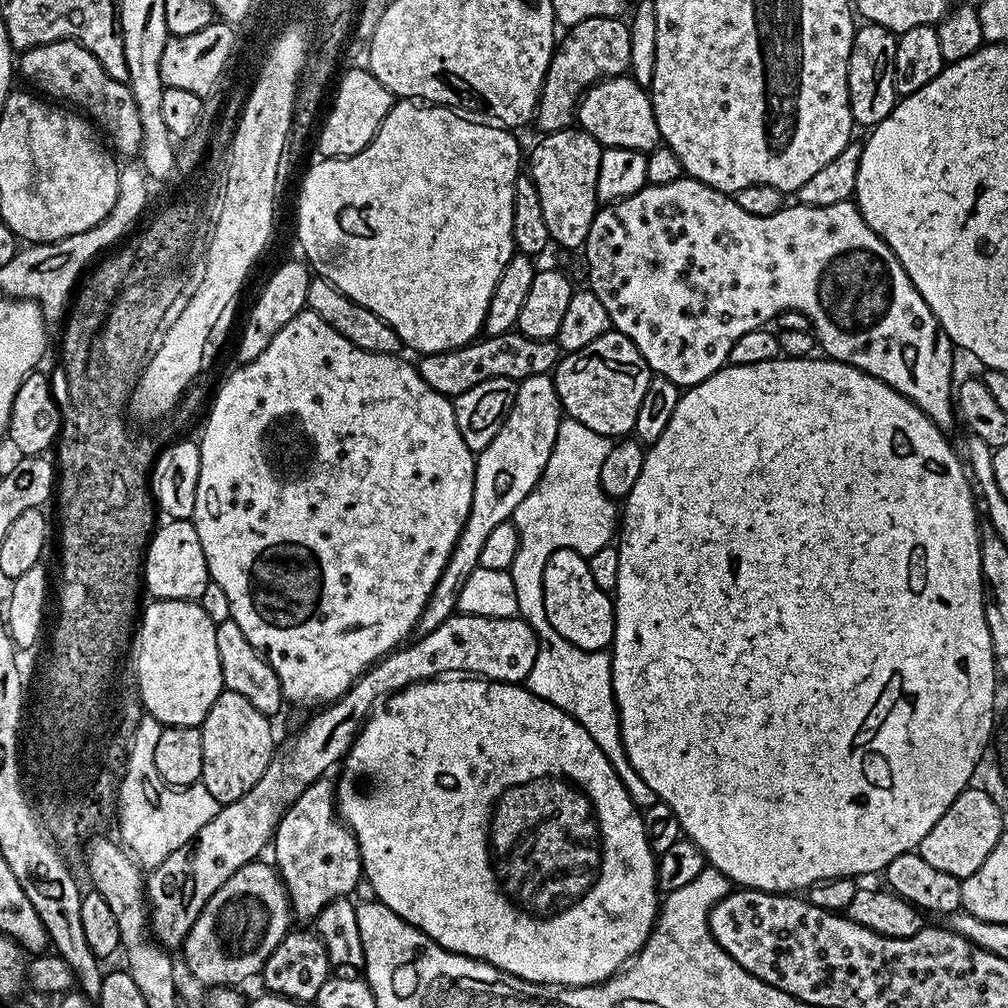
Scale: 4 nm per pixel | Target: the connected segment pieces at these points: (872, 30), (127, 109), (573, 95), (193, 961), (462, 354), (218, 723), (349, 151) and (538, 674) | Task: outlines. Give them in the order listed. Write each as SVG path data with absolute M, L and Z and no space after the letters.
M861 23L852 39L848 63L848 101L853 121L871 130L894 110L898 99L894 86L894 54L897 37L880 24Z
M59 40L25 48L18 56L18 72L19 75L21 72L30 83L37 84L45 97L56 102L69 100L72 103L69 105L83 113L103 133L107 143L121 157L141 155L144 146L144 127L131 87L124 80L110 78L110 74L106 74L98 58L94 58L94 54L86 50L86 46L82 46L77 40Z
M619 15L586 18L585 21L569 27L559 37L540 91L540 102L536 105L534 124L541 128L541 133L573 127L580 97L593 84L607 80L609 76L625 75L629 71L630 30L628 24L622 20Z
M253 862L242 866L220 889L212 895L210 902L202 910L187 940L182 946L182 953L188 959L188 968L196 980L209 986L240 986L243 980L251 976L259 977L266 966L266 960L282 938L288 935L294 924L292 901L288 899L288 887L280 873L271 863Z
M519 330L503 332L497 336L477 338L461 348L451 348L445 352L426 352L419 357L418 367L422 382L438 394L455 398L466 394L478 382L490 378L510 378L514 381L525 380L531 376L551 373L558 363L558 345L555 339L539 340L522 334Z
M223 691L210 706L203 724L199 725L202 734L202 774L199 783L214 794L222 806L242 798L256 785L258 778L266 770L274 755L272 748L272 724L242 694Z
M367 67L352 68L340 80L336 88L336 97L332 100L332 109L328 117L319 125L320 128L320 153L324 158L339 158L353 156L369 144L374 134L379 130L380 123L394 103L394 97Z
M571 418L561 419L558 426L558 438L554 442L554 450L550 454L550 462L546 462L546 470L540 476L536 489L514 510L511 523L515 524L520 533L520 545L514 554L510 573L514 582L515 593L518 598L518 613L528 621L529 626L535 630L540 638L538 658L534 658L534 670L530 670L526 681L528 691L541 696L546 702L558 706L566 714L578 721L598 742L598 750L606 754L606 758L620 773L620 779L625 782L639 781L638 770L634 770L626 758L626 750L622 742L620 729L620 711L616 709L616 699L612 689L612 657L607 651L587 652L562 638L550 626L544 609L544 595L542 594L542 570L546 570L546 558L554 554L554 550L572 548L581 552L585 558L592 556L594 550L602 550L602 546L613 543L618 532L618 508L611 496L606 495L600 485L600 471L602 461L606 458L610 447L609 437L590 430L590 426L582 426L582 422Z

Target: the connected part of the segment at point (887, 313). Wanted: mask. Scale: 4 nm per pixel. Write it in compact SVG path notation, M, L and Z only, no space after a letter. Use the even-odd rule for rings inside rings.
M681 178L666 186L648 184L630 198L618 200L614 204L604 204L597 211L594 222L590 222L588 241L582 249L582 255L588 259L587 287L598 298L598 302L606 306L609 325L615 331L626 334L626 338L630 338L630 342L638 346L642 358L646 358L653 373L665 376L681 389L693 388L695 384L701 384L703 380L714 375L719 368L725 367L728 364L730 346L734 346L734 342L738 342L742 334L750 334L750 330L771 325L781 312L801 312L806 314L819 347L824 347L823 355L827 359L853 364L858 370L886 382L886 386L898 390L898 394L902 394L907 400L913 400L927 414L930 422L934 422L941 430L948 430L948 427L952 423L956 424L958 420L954 411L953 349L947 343L940 344L942 333L936 315L932 313L930 306L926 306L922 294L918 294L906 270L902 270L902 262L898 262L894 250L890 250L890 246L886 246L884 239L874 234L870 226L866 226L859 208L852 200L834 202L834 206L806 206L799 202L793 204L793 208L780 208L778 214L755 216L746 214L746 210L742 210L742 206L738 206L738 202L729 193L719 192L691 178Z

